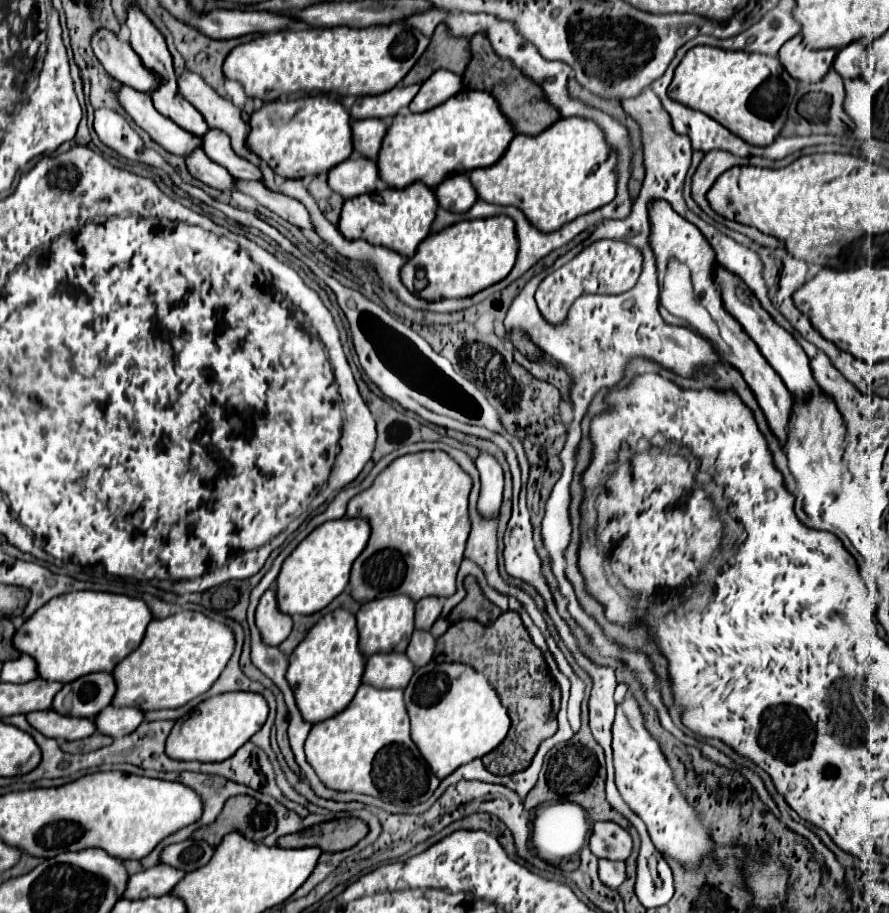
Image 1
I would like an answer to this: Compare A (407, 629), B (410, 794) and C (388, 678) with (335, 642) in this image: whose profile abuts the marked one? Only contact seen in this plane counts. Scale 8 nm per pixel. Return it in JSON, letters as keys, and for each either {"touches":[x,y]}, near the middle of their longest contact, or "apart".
{"A":{"touches":[358,638]},"B":{"touches":[342,710]},"C":{"touches":[363,670]}}

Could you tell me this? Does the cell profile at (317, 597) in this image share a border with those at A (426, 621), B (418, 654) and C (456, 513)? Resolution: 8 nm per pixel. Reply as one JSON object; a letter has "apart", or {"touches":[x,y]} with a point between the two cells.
{"A":"apart","B":"apart","C":{"touches":[364,546]}}

